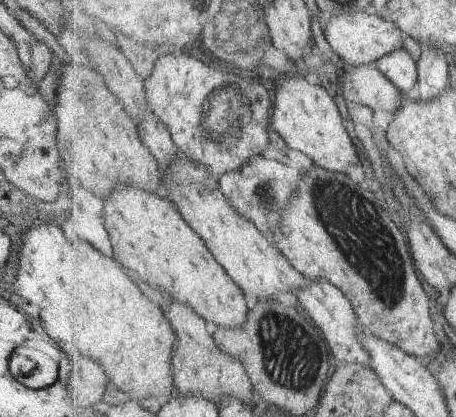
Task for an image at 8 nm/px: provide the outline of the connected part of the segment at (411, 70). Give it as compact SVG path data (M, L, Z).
M403 47L394 50L393 53L380 57L375 65L402 92L408 92L416 88L416 80L418 80L417 61Z

